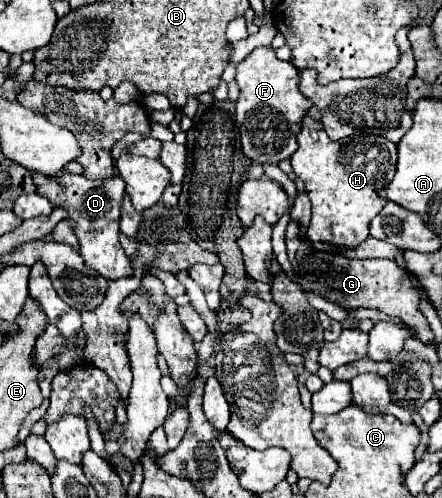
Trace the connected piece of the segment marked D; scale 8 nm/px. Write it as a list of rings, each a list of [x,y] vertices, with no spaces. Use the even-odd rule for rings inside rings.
[[[33,174],[37,192],[53,206],[63,206],[69,210],[69,216],[77,224],[77,240],[79,240],[79,254],[83,256],[85,264],[101,274],[107,280],[117,280],[117,278],[127,278],[133,276],[133,268],[129,258],[125,256],[121,242],[119,242],[119,214],[121,214],[121,200],[125,194],[125,182],[121,176],[105,178],[105,180],[89,180],[85,176],[77,174],[61,174],[61,184],[53,178],[45,178],[41,174]]]

